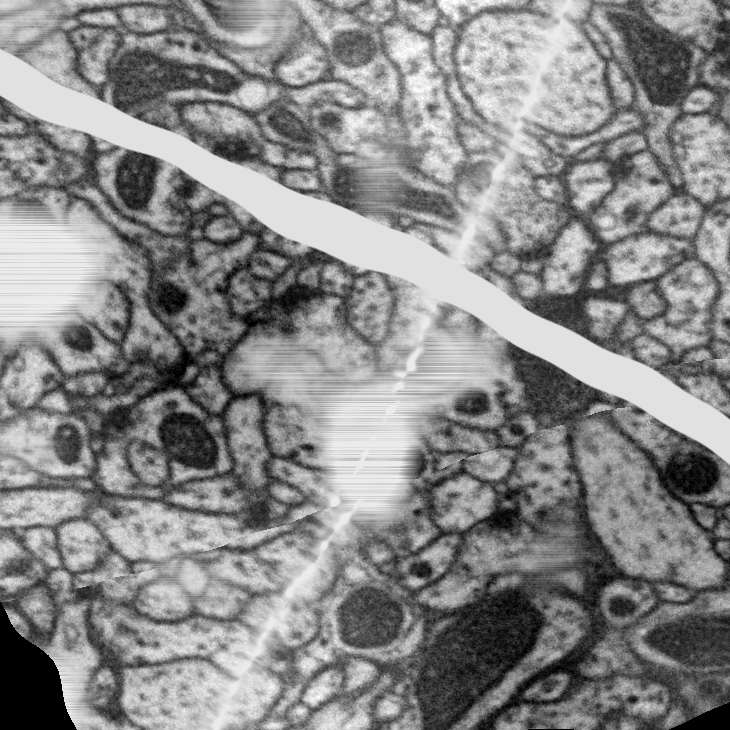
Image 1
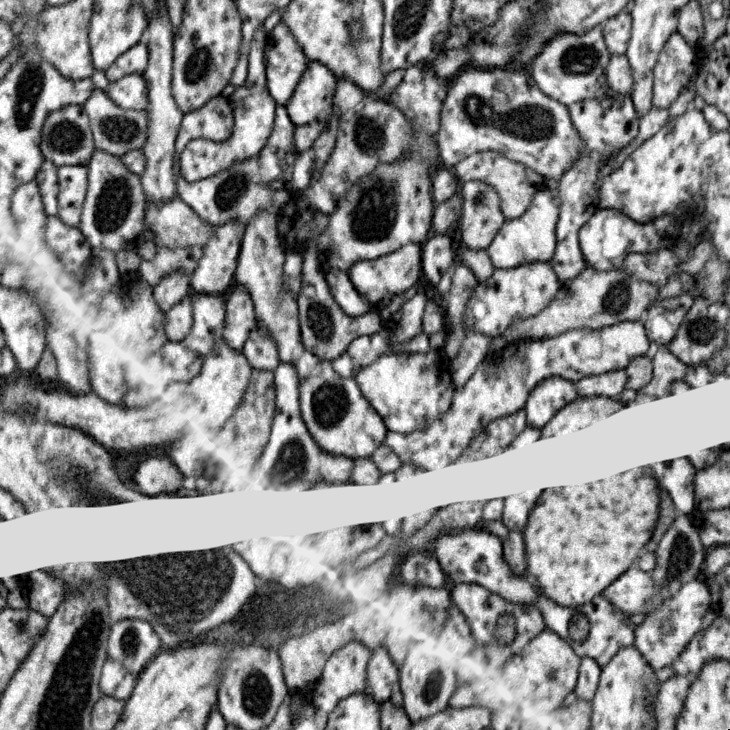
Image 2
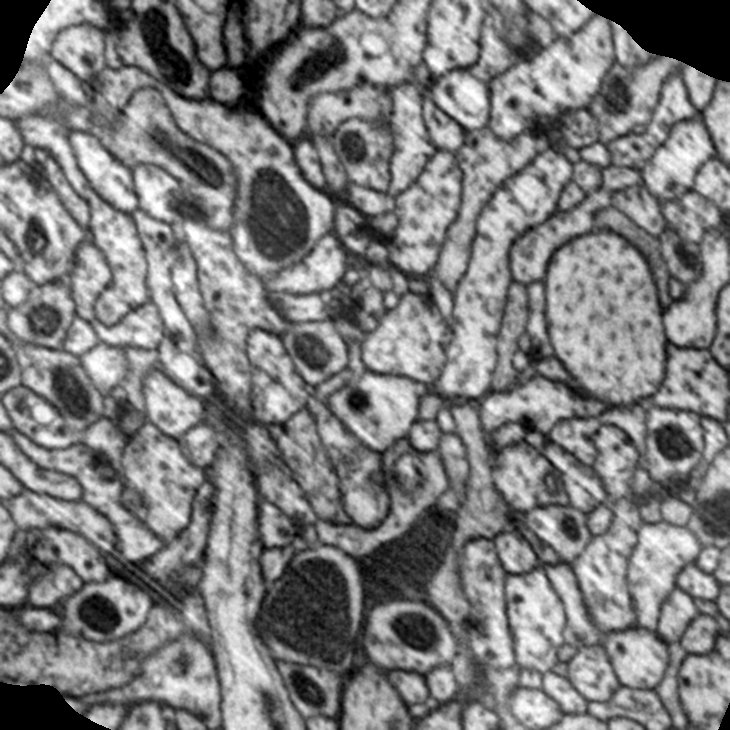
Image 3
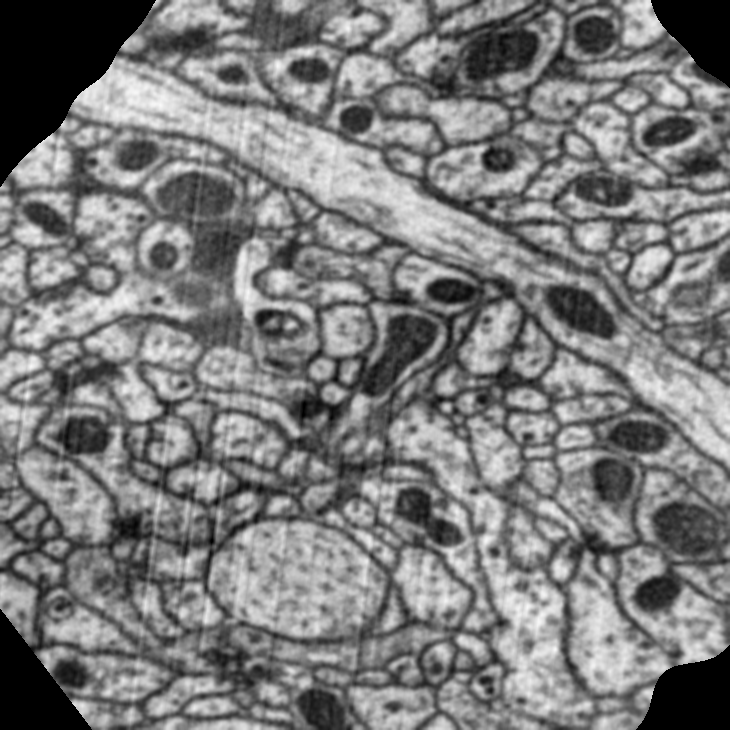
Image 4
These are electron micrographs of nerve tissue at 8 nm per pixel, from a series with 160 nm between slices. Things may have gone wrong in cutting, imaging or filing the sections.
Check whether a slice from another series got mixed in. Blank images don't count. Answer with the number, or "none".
none

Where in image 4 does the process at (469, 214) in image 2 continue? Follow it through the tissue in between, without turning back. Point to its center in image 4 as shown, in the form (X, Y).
(597, 488)

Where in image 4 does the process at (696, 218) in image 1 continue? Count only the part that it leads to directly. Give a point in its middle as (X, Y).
(209, 481)

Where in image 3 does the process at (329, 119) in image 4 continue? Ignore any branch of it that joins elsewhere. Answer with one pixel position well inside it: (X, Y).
(162, 485)

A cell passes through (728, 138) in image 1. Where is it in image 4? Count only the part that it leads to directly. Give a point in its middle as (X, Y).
(190, 606)

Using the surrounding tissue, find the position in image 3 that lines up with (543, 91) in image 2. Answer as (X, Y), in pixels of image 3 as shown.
(318, 22)

